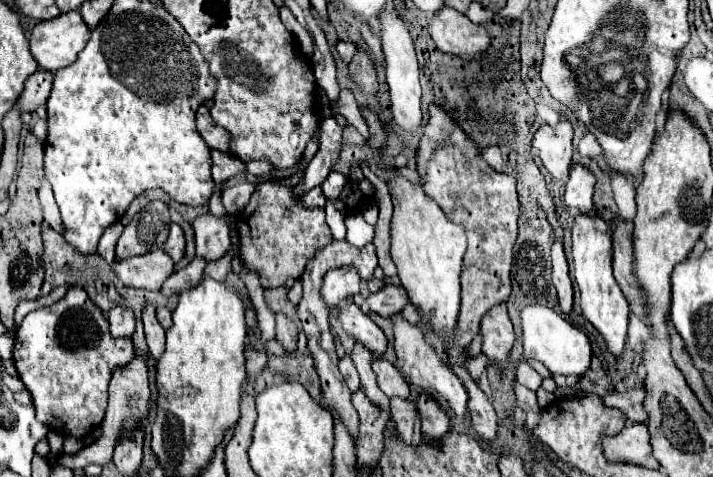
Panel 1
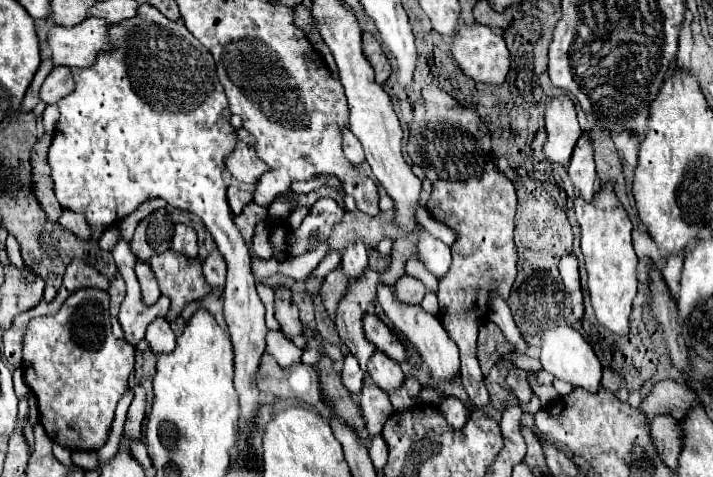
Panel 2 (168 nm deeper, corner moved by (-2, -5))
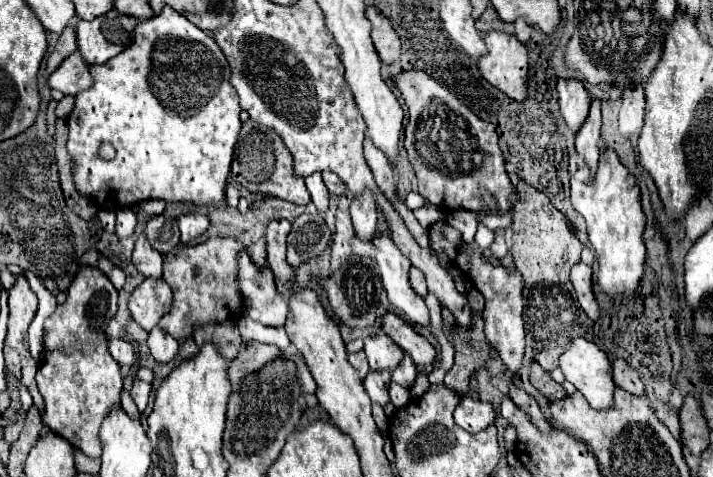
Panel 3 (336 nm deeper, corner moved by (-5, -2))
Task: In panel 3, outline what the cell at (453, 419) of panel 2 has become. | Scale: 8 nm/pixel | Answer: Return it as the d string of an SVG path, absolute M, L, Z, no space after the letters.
M464 395L458 409L454 411L454 419L468 433L478 433L478 431L494 425L496 411L494 411L492 403L480 401L478 397L472 397L472 395Z

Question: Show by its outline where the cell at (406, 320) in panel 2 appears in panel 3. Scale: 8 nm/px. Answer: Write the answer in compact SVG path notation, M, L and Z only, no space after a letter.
M376 233L370 239L374 247L374 259L380 269L380 277L384 283L384 289L388 293L388 299L392 305L400 309L400 313L406 315L408 321L418 325L428 325L430 315L424 299L416 295L416 291L410 287L408 271L412 267L410 259L396 247L392 241L392 233Z

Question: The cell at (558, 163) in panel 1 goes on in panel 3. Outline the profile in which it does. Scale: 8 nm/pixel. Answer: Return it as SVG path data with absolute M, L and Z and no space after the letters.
M558 79L558 95L560 95L560 111L572 131L580 129L590 107L590 95L584 89L580 79Z

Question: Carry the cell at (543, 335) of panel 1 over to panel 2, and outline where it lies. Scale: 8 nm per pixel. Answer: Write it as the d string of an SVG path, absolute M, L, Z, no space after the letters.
M555 326L541 334L541 366L543 370L551 372L555 378L561 378L573 386L581 386L589 392L597 392L601 382L601 362L597 360L593 348L585 342L585 338L569 328L569 326Z

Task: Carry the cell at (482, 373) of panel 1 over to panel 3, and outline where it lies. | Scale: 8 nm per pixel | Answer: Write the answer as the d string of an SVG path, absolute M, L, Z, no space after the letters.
M554 347L554 349L546 349L542 353L536 355L536 361L546 369L546 371L552 371L558 367L558 357L562 355L562 347Z

